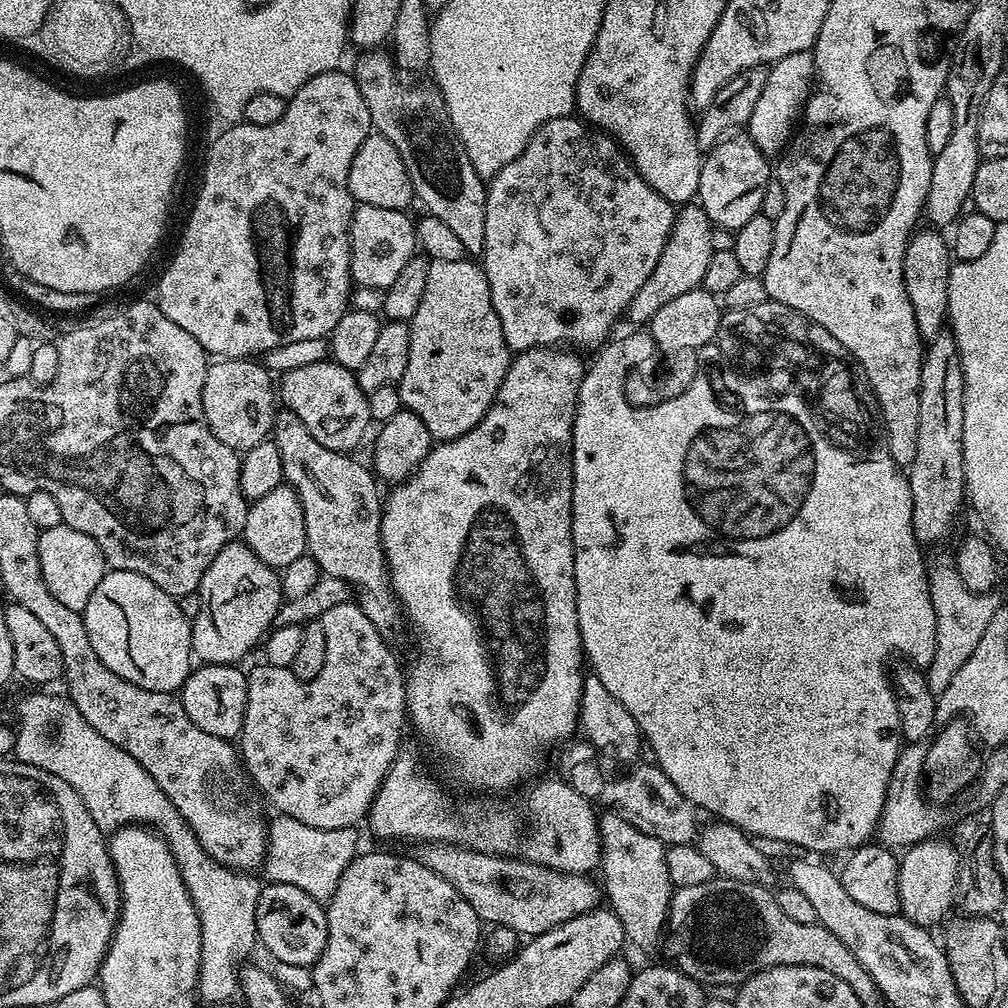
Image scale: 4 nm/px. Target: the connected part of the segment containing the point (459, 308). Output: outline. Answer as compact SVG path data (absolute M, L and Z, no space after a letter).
M468 258L458 262L431 261L426 274L426 290L422 290L422 302L418 302L418 310L412 315L408 329L410 358L406 358L406 370L398 385L403 407L426 422L426 430L430 430L436 442L453 440L474 430L495 402L514 359L514 353L506 346L502 334L502 322L492 305L483 267Z

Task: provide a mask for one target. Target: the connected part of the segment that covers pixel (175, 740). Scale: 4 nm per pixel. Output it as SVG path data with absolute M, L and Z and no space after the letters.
M20 508L20 588L10 590L6 596L11 603L37 616L54 642L58 642L64 667L62 680L68 683L68 699L78 706L78 714L82 714L106 742L114 742L114 746L126 750L126 754L162 786L162 794L174 802L178 814L182 814L190 830L194 830L198 842L202 842L202 850L206 850L210 858L235 872L255 873L268 853L268 824L250 801L236 793L240 772L242 776L242 757L237 745L206 734L206 730L198 730L198 726L190 722L190 714L186 714L179 695L142 690L142 686L134 686L134 682L126 682L107 666L102 666L102 658L98 658L94 646L90 646L83 615L62 606L62 602L50 594L38 562L41 531L24 512Z

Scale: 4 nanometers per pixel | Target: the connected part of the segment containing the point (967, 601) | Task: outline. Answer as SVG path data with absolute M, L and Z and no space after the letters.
M955 563L931 565L928 574L928 593L930 602L934 606L934 618L936 619L936 641L930 650L932 661L926 667L926 675L930 690L940 693L950 686L950 681L954 679L954 674L974 654L974 649L978 647L978 641L982 639L982 634L989 624L990 618L994 618L994 610L998 606L995 595L974 594L966 590L962 578L958 578L958 570Z

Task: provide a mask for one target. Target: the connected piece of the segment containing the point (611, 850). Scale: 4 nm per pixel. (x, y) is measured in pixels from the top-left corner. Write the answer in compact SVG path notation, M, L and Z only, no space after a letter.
M608 810L599 817L600 866L598 880L607 907L622 922L627 943L636 948L656 948L662 944L668 908L672 905L673 887L666 874L666 846L650 834L642 834L626 818Z

